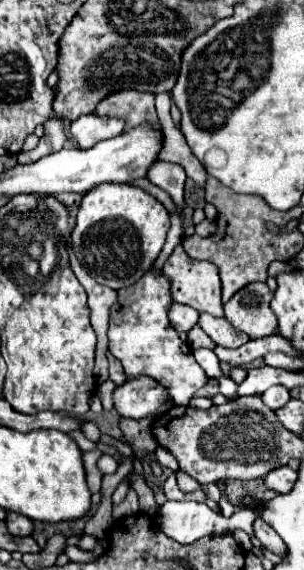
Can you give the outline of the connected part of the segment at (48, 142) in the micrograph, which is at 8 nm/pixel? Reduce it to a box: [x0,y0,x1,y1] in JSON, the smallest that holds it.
[18,118,66,164]

